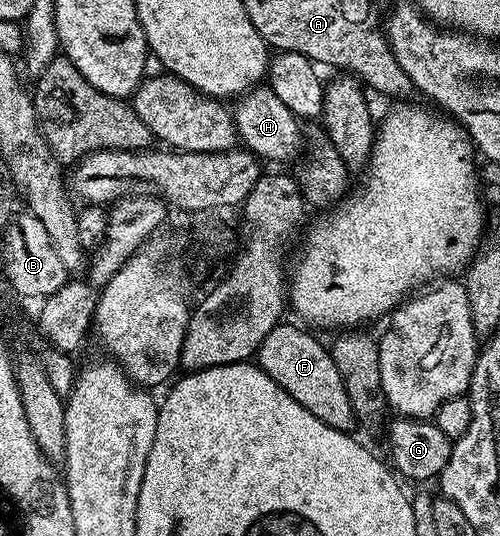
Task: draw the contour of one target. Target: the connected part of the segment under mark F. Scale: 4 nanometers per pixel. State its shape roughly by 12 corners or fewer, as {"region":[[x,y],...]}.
{"region":[[281,322],[259,368],[309,414],[351,432],[357,417],[330,347]]}

